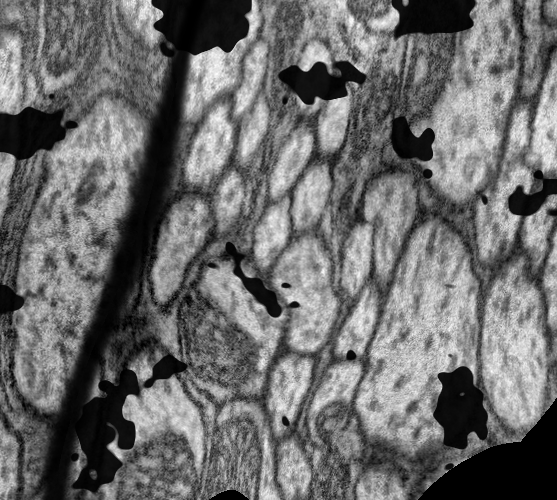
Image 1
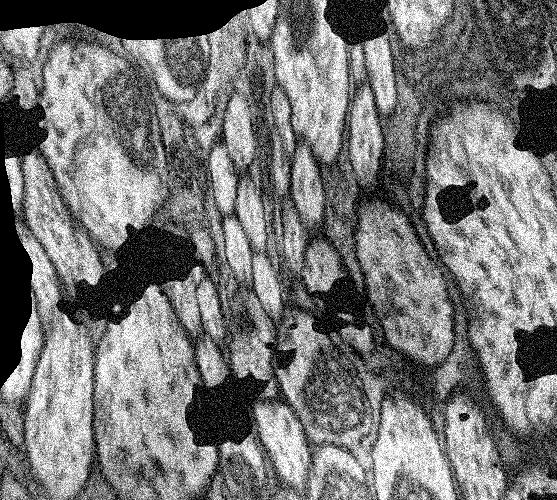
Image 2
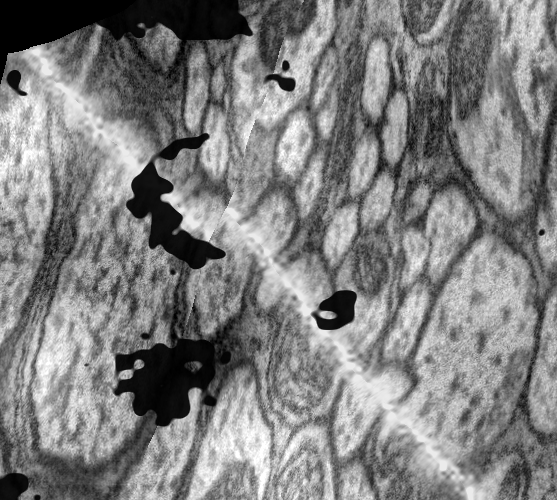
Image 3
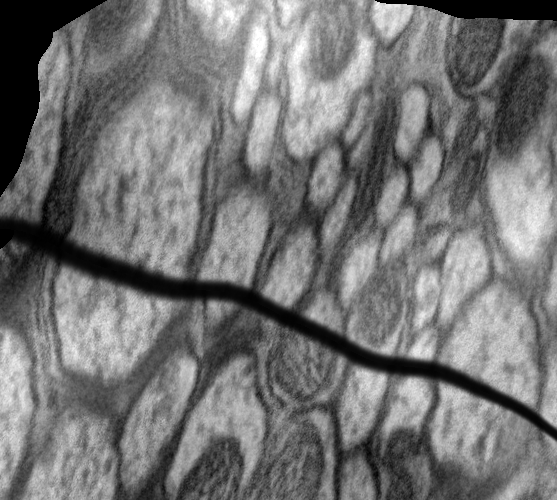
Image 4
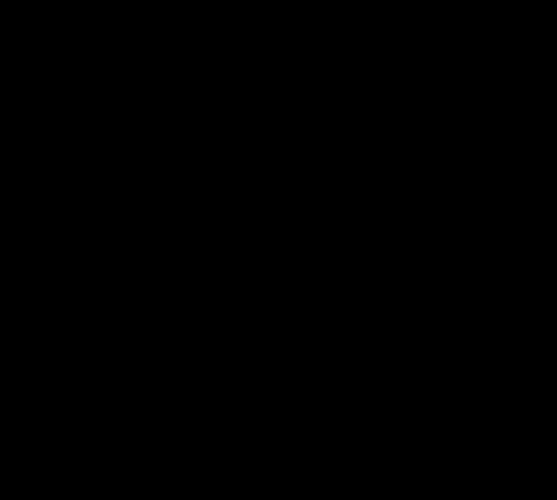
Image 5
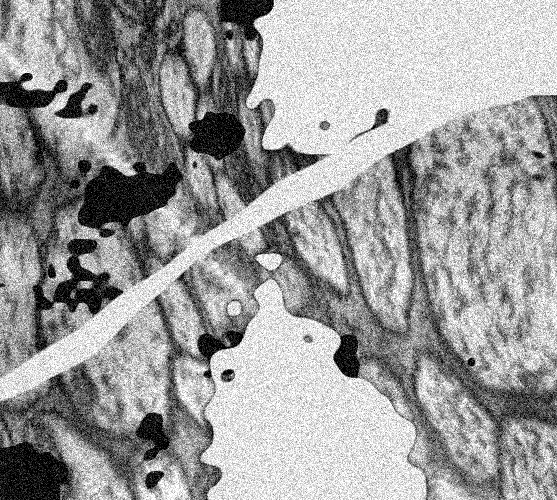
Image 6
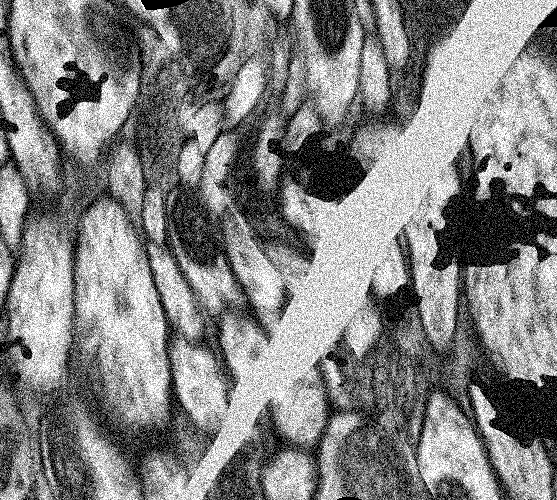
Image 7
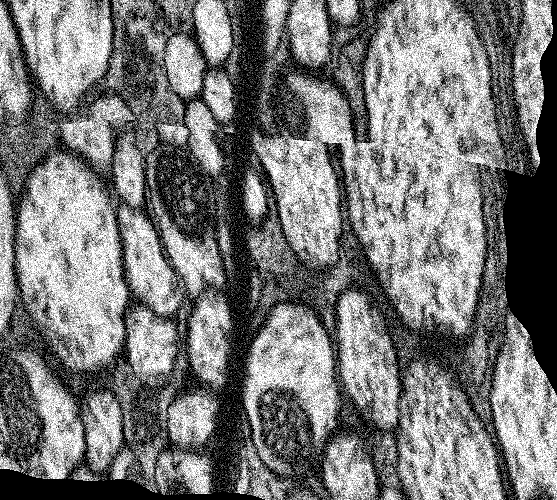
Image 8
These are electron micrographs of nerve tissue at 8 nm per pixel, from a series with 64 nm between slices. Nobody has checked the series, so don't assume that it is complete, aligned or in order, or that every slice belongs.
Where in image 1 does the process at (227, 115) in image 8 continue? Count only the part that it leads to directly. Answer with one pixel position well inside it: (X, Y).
(298, 152)

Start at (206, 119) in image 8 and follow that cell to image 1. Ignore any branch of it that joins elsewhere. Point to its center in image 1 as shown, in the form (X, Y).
(311, 197)

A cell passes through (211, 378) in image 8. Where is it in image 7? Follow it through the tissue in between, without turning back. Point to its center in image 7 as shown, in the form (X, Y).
(297, 392)

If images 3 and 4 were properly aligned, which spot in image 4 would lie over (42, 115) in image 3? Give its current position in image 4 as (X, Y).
(64, 73)

